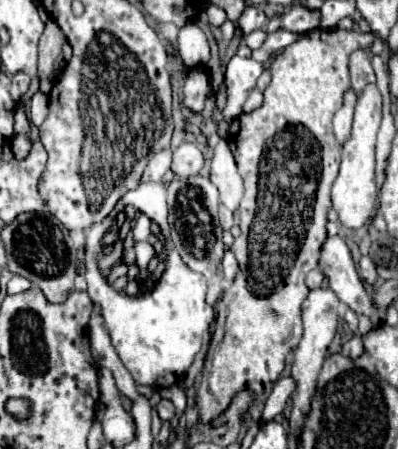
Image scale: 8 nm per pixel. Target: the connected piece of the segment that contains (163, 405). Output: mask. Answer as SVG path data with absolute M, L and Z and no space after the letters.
M162 400L162 402L156 406L156 410L158 410L158 416L160 416L162 420L172 420L172 418L176 416L176 408L174 408L174 404L172 404L170 400Z

